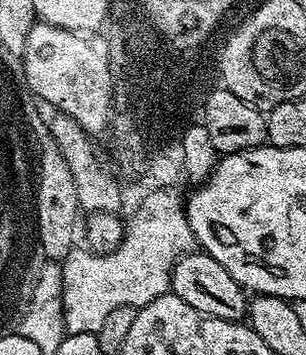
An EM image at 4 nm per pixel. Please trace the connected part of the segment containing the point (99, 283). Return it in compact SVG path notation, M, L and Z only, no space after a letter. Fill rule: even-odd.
M130 211L127 232L114 253L103 254L98 259L78 251L69 256L65 266L65 303L71 328L95 334L111 310L119 306L142 308L147 306L147 302L155 302L155 298L166 295L161 288L161 276L145 276L143 256L151 254L147 254L143 224L137 222L137 218L139 214Z

